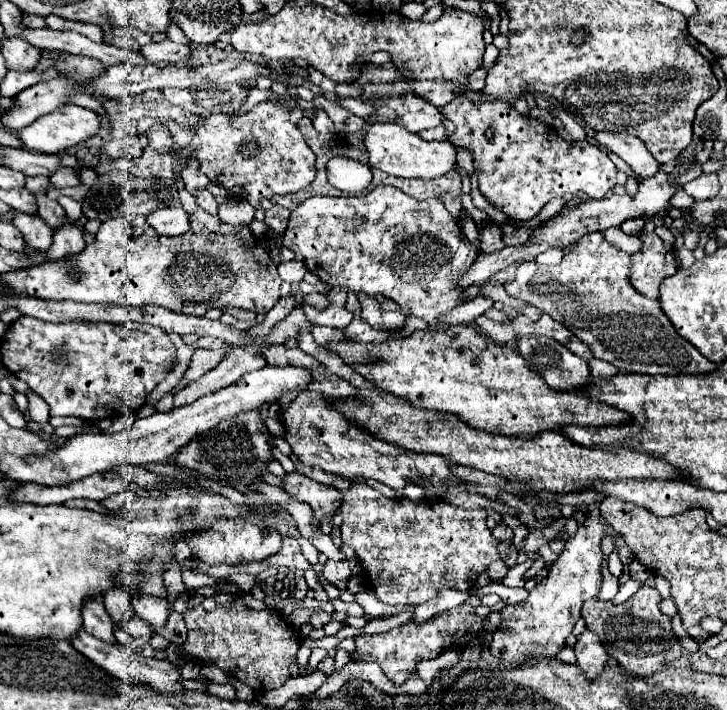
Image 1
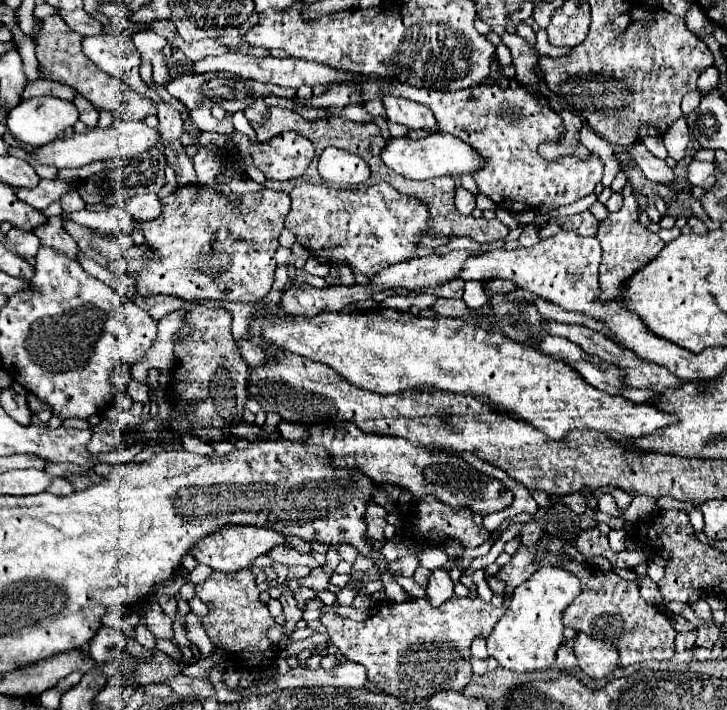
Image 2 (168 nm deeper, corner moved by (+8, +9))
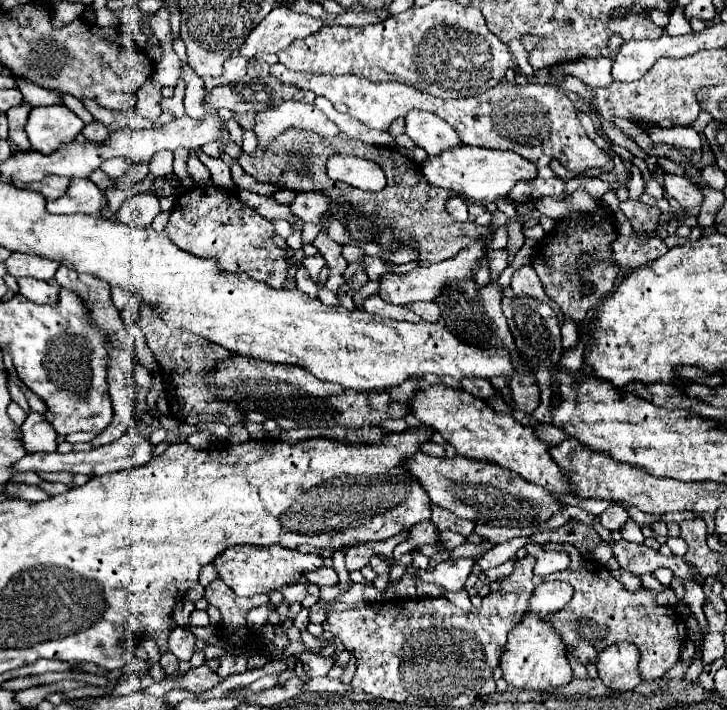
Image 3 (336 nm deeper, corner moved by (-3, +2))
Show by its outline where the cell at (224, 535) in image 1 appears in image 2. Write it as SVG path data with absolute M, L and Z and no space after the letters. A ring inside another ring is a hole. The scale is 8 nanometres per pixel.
M223 526L221 530L217 530L217 534L209 534L209 538L201 538L201 542L197 542L197 546L193 548L191 556L199 564L207 564L213 570L219 570L219 572L237 572L237 570L249 568L257 556L267 554L277 544L287 544L287 540L285 540L283 534L273 532L269 528Z

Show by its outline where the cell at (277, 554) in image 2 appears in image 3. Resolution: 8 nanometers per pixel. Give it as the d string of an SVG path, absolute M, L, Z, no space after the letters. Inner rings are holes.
M320 567L320 569L312 571L312 573L308 573L308 581L314 583L314 585L318 585L318 587L324 587L324 585L330 587L330 585L338 583L338 575L330 567Z

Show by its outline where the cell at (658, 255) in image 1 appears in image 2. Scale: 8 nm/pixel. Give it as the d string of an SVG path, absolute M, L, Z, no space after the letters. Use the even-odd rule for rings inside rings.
M625 184L623 188L623 208L619 212L613 212L607 220L601 222L599 234L597 234L601 248L603 248L603 260L601 260L601 300L615 298L625 290L627 280L647 266L657 254L665 248L665 242L659 238L659 234L653 234L639 222L639 204L635 200L635 194L631 192L631 186Z

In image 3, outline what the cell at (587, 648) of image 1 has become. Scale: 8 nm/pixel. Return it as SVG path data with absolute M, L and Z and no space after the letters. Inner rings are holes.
M616 643L600 651L596 667L598 677L614 691L632 691L640 685L642 677L638 671L640 651L632 643Z

